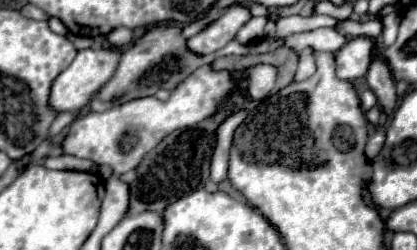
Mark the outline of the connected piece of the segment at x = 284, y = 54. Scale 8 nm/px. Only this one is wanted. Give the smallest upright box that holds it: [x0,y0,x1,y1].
[267,47,299,91]

